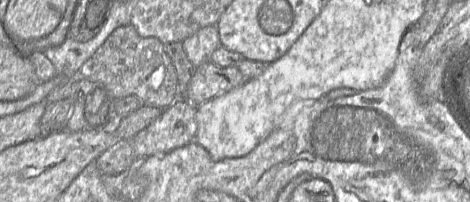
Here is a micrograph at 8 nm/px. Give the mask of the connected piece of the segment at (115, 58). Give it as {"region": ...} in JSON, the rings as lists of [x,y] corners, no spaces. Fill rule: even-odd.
{"region":[[[128,24],[125,26],[120,26],[116,28],[104,41],[104,43],[96,50],[96,52],[81,66],[78,71],[78,77],[83,77],[84,79],[88,79],[93,82],[102,83],[106,89],[111,93],[112,97],[115,99],[124,98],[127,96],[135,96],[141,99],[144,105],[156,106],[161,109],[166,109],[170,105],[172,105],[179,98],[179,87],[178,87],[178,79],[176,75],[175,68],[172,64],[172,61],[165,50],[165,44],[153,37],[143,37],[139,35],[136,29]]]}

